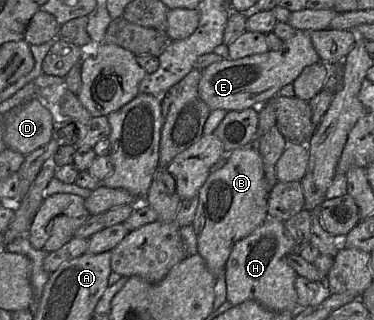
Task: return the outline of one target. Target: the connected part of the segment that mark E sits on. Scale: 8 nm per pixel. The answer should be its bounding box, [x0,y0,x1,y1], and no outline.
[199,30,320,112]

